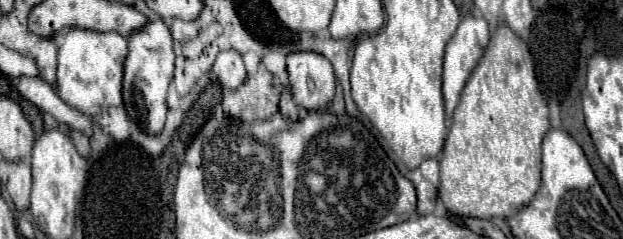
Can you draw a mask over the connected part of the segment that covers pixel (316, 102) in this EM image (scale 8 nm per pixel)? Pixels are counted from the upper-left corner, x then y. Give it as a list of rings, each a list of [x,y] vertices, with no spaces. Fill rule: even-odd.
[[[293,52],[287,56],[289,92],[309,112],[323,110],[335,96],[335,74],[331,62],[315,52]]]

